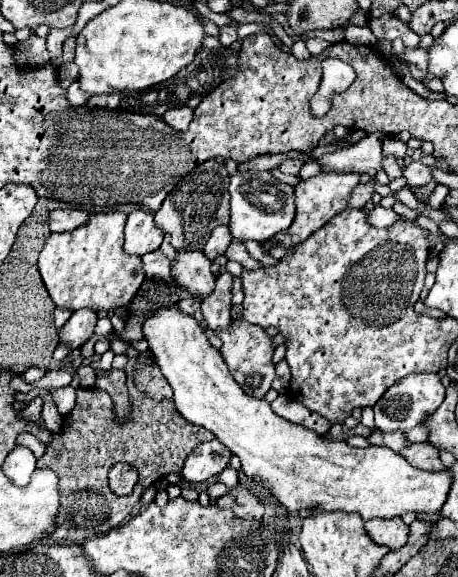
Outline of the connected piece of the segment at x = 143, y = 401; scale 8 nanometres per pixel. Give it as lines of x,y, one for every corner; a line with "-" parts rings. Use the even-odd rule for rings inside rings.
135,358
125,366
133,406
129,422
119,428
115,426
113,402
107,392
99,388
77,388
75,408
63,416
61,430
51,432
51,442
45,446
45,454
37,460
37,468
51,468
61,478
61,508
57,516
59,528
51,534
51,542
81,544
81,540
89,540
117,528
131,514
133,506
141,500
149,486
169,474
179,474
187,454
201,442
215,438
205,428
183,420
183,416
175,412
171,400
153,400
137,390
133,382
137,362
139,360
-
117,462
131,464
139,474
135,490
127,496
117,496
109,486
107,476

